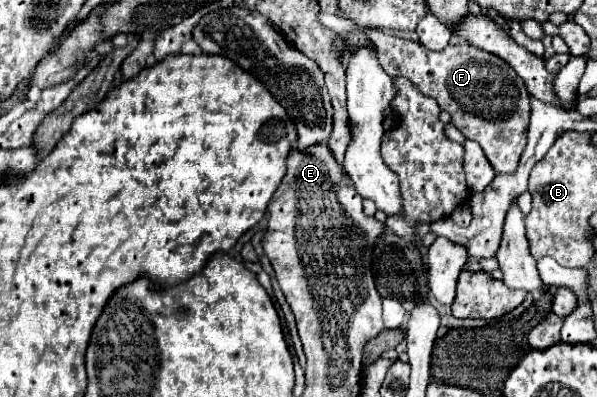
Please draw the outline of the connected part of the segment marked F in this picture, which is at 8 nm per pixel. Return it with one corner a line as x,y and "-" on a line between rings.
380,30
367,31
377,45
377,59
391,77
409,79
421,93
433,97
441,109
451,115
455,127
465,139
477,141
497,173
513,173
527,145
529,93
517,73
497,55
485,53
469,43
447,45
443,51
429,51
423,45
387,35

